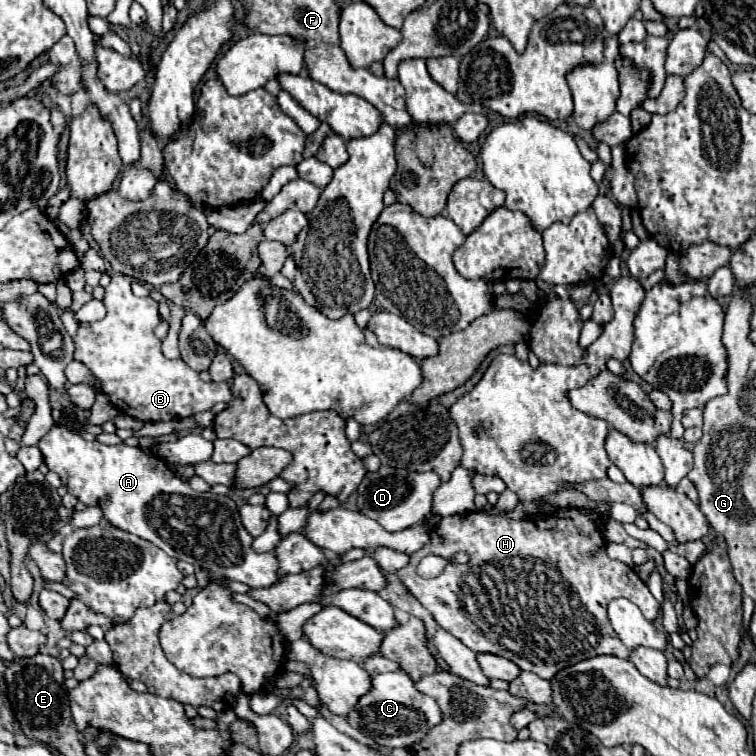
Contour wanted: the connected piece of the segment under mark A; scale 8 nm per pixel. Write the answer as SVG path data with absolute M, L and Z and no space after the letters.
M60 424L52 426L38 442L38 448L46 466L60 476L68 492L86 506L100 506L104 518L120 530L150 540L176 560L244 582L250 588L266 588L278 580L276 556L252 550L252 536L240 522L236 502L230 496L192 490L190 484L178 478L156 454L126 444L104 446L96 440L88 442Z

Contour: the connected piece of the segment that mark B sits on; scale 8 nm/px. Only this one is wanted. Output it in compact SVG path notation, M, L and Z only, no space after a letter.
M112 274L112 282L106 286L104 304L108 314L98 322L80 322L74 336L74 358L86 364L100 380L104 396L122 412L142 422L188 418L202 410L212 408L216 402L234 400L228 382L204 382L184 360L168 360L160 350L160 340L154 336L154 328L162 316L158 302L150 296L138 298L130 290L132 278L126 274Z

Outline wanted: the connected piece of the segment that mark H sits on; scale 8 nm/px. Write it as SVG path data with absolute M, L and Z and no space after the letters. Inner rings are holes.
M596 502L596 508L558 508L546 516L534 516L526 520L510 520L504 516L490 516L484 512L462 512L442 518L430 530L430 542L410 556L410 564L398 570L398 578L408 592L432 612L434 620L460 638L474 652L490 652L512 660L520 670L534 672L544 680L584 658L600 654L624 654L618 636L614 634L606 606L614 598L628 598L638 604L644 617L654 621L658 616L658 602L638 578L638 574L620 560L612 560L606 554L606 538L602 534L602 520L610 514L608 502ZM456 552L466 552L470 560L466 564L450 564ZM428 556L442 556L448 566L438 578L426 580L416 572L418 562Z

